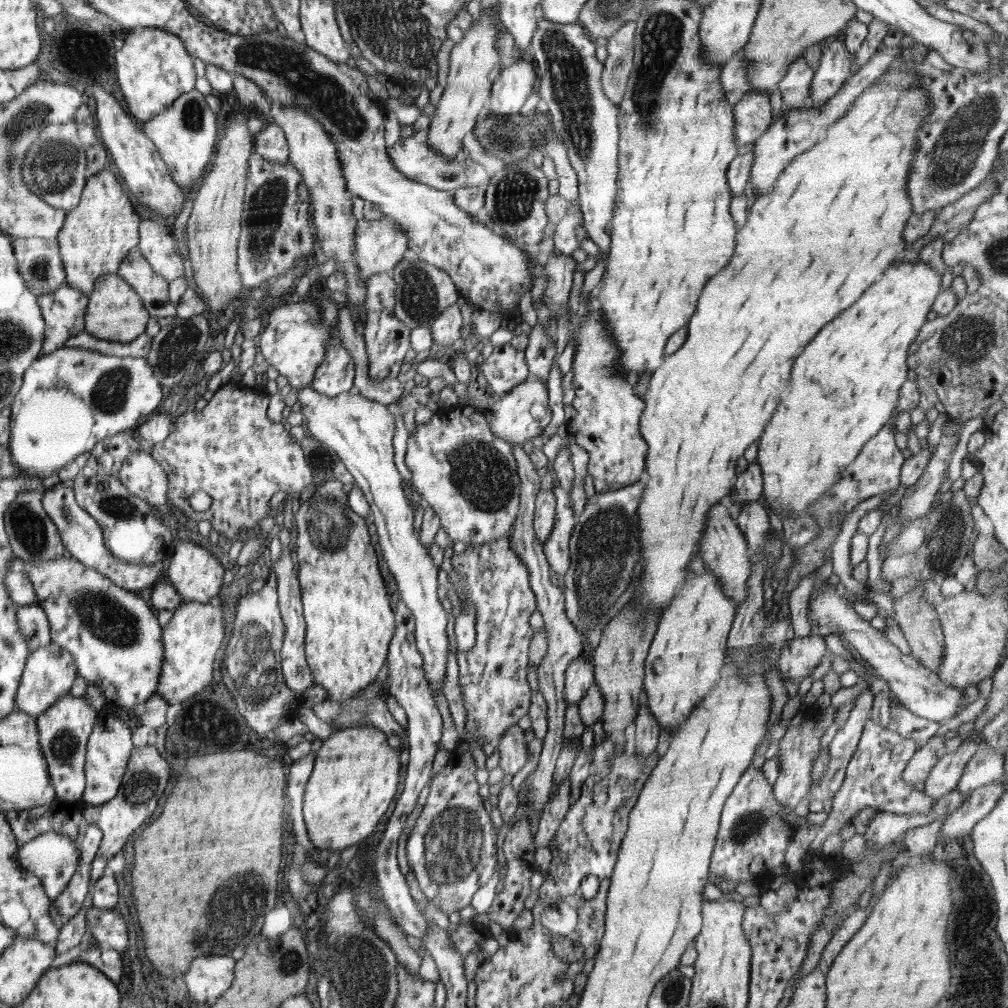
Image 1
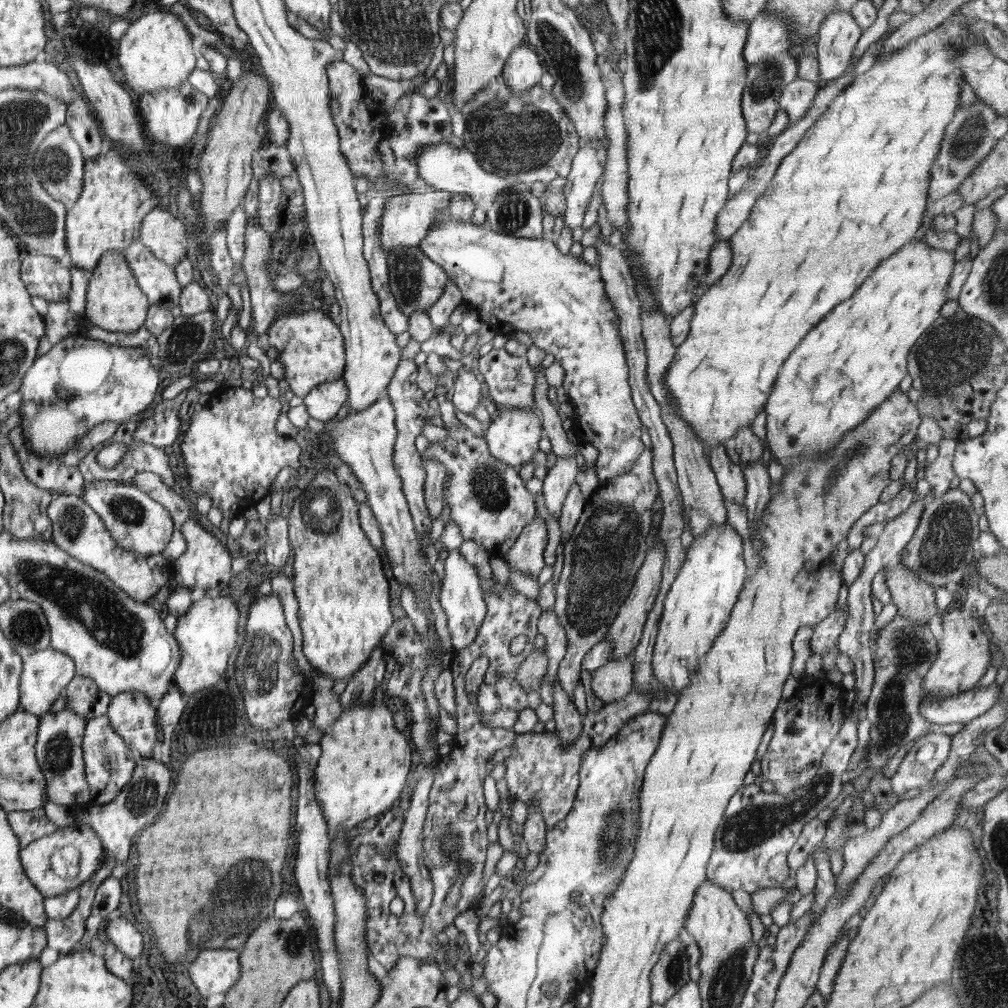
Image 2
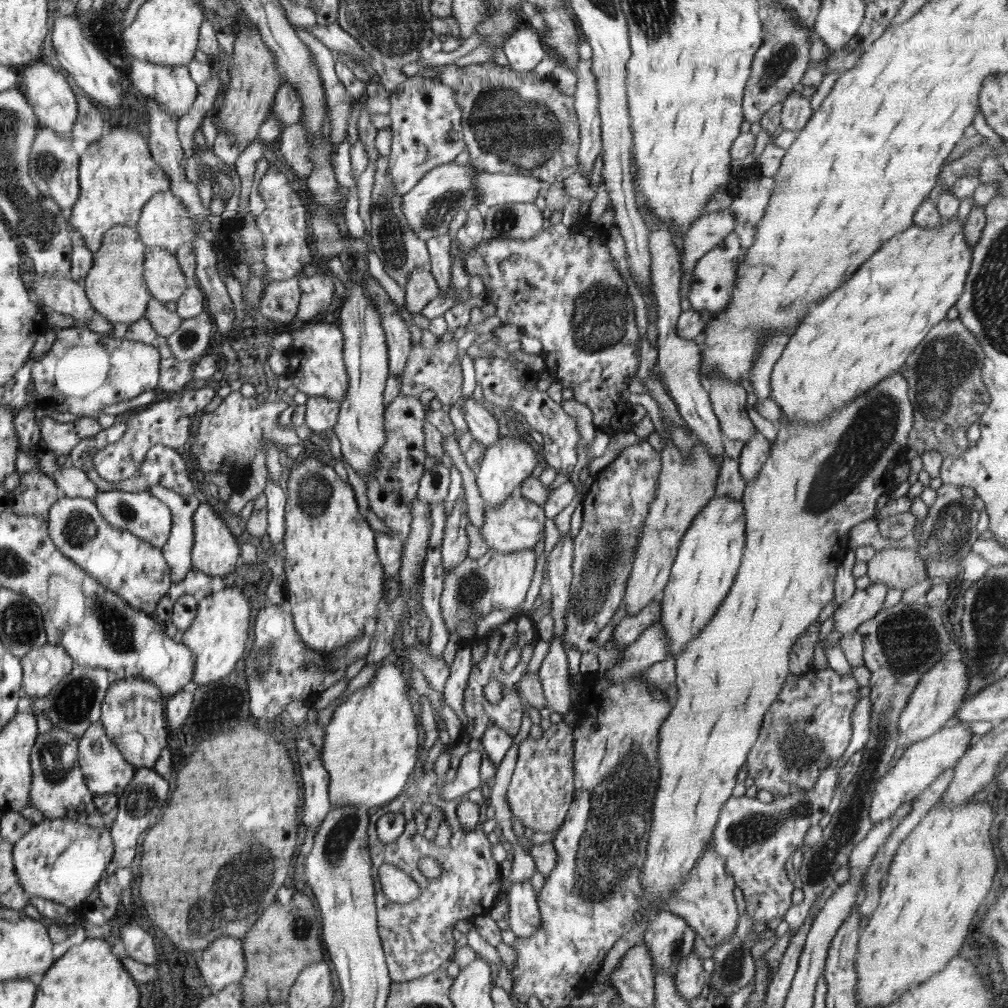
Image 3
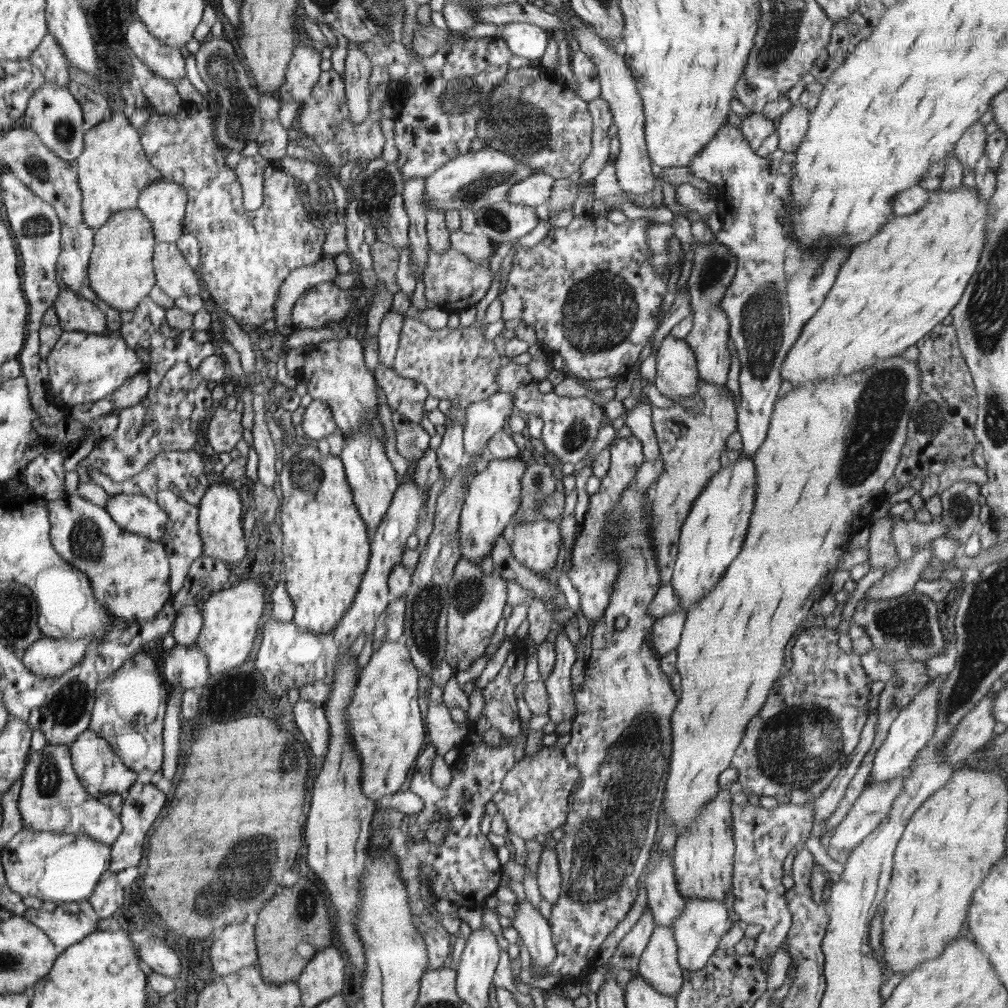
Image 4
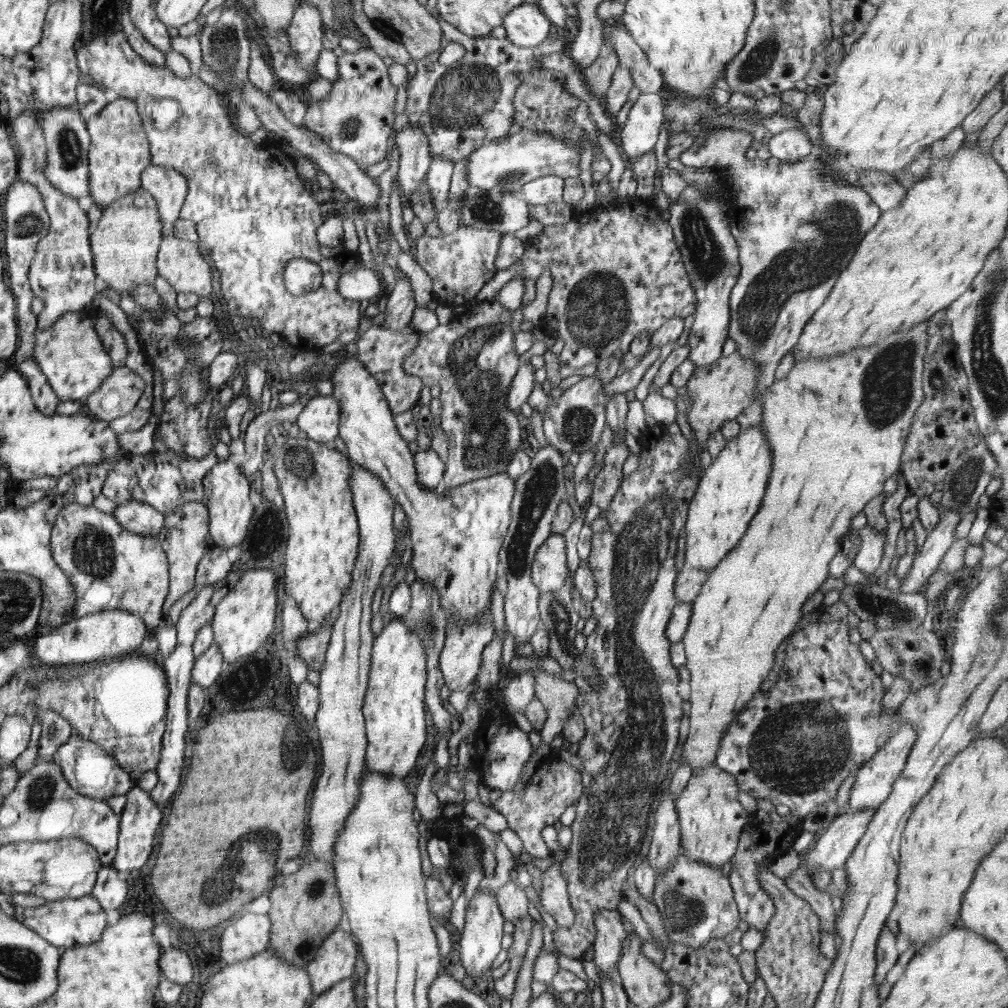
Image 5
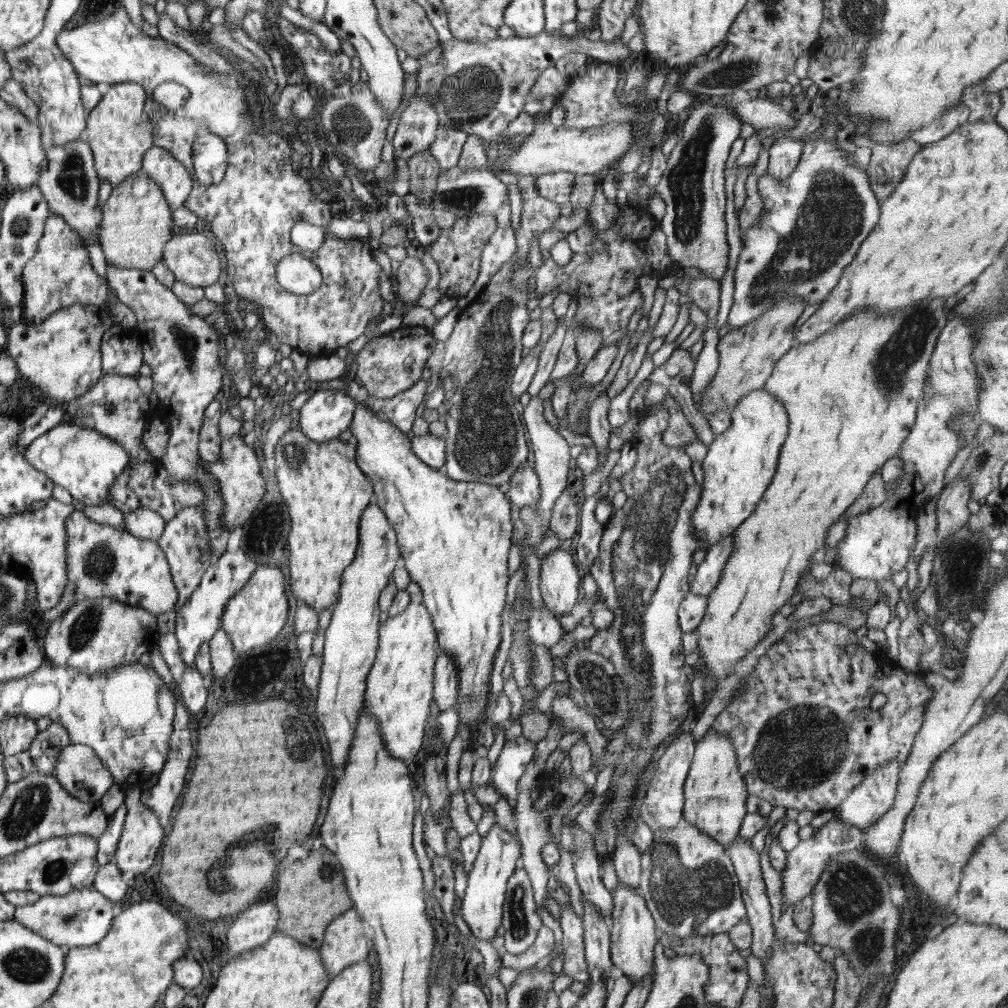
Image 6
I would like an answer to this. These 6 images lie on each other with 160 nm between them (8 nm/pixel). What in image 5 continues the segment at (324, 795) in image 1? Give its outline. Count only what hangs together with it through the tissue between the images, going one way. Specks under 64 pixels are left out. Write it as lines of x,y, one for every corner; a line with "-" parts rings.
394,619
374,639
369,683
363,702
367,735
366,766
372,772
406,778
416,766
426,740
424,703
427,657
420,637
402,620

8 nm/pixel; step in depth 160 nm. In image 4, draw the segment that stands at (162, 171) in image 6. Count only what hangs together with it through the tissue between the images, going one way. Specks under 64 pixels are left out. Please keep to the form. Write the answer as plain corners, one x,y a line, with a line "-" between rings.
164,180
146,187
139,196
137,207
152,221
157,239
171,243
183,234
188,202
190,198
183,185

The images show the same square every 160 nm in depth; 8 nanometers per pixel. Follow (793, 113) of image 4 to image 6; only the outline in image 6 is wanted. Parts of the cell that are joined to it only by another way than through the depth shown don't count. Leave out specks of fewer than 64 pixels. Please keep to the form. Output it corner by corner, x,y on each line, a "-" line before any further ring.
792,135
778,138
769,149
768,175
777,180
787,180
798,165
803,146
804,142

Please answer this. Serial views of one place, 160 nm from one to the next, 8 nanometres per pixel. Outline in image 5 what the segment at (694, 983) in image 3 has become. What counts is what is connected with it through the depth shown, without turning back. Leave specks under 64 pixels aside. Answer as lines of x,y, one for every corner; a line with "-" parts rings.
681,852
668,870
658,874
652,901
662,916
669,940
697,949
710,939
723,939
738,929
741,918
733,894
729,876
724,876
722,869
688,860

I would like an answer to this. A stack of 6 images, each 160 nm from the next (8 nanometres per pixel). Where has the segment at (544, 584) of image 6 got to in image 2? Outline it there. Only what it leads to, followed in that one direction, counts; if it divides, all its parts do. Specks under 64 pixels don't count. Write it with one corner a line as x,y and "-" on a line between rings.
460,423
459,428
445,428
447,438
444,442
430,443
430,446
422,456
423,460
436,459
447,470
447,475
452,476
448,485
443,484
443,503
450,508
450,520
456,522
464,539
473,540
482,546
491,556
502,556
510,550
516,539
522,534
524,527
537,517
534,495
526,489
526,482
521,478
518,471
511,466
493,458
488,450
485,434
480,437

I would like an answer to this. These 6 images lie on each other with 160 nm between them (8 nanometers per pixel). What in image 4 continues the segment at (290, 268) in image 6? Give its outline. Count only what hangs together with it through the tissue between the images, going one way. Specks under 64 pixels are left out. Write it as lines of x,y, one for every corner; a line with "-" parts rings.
323,255
318,262
308,266
295,268
282,283
279,297
275,304
275,323
277,331
284,336
290,335
292,328
291,310
294,303
304,292
320,283
334,281
337,276
334,257

